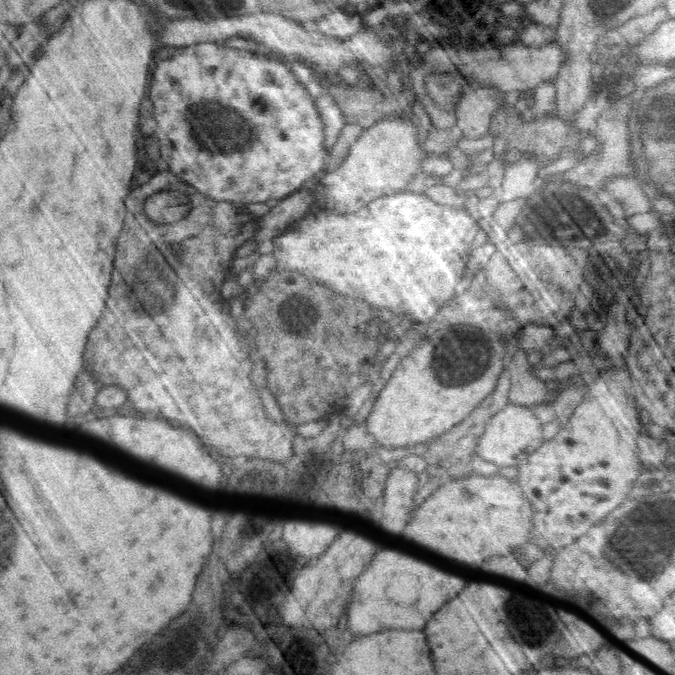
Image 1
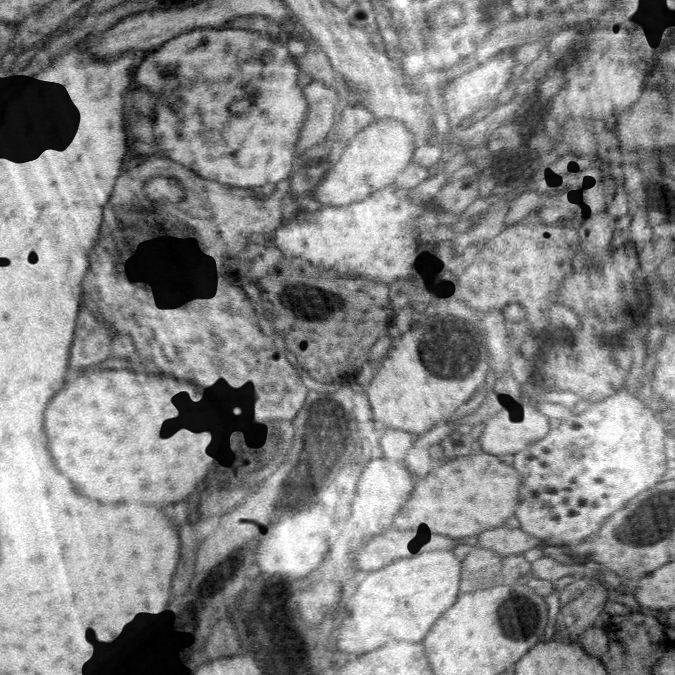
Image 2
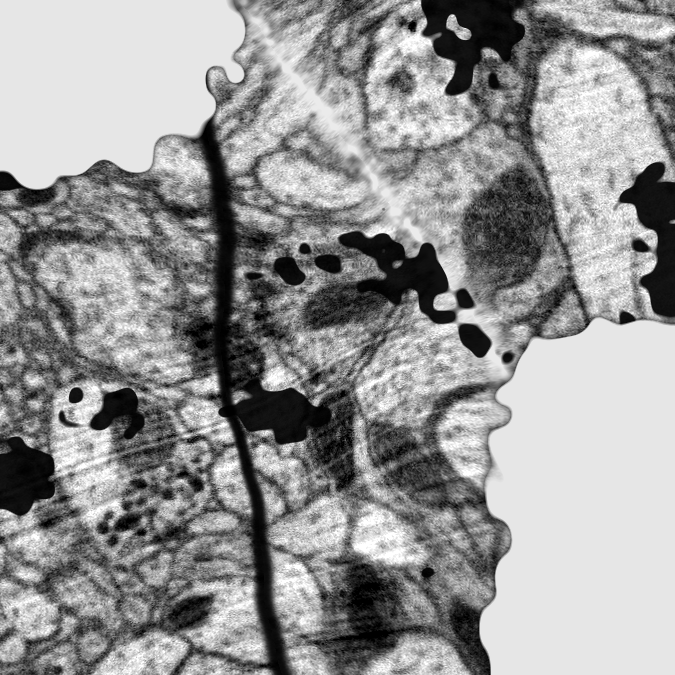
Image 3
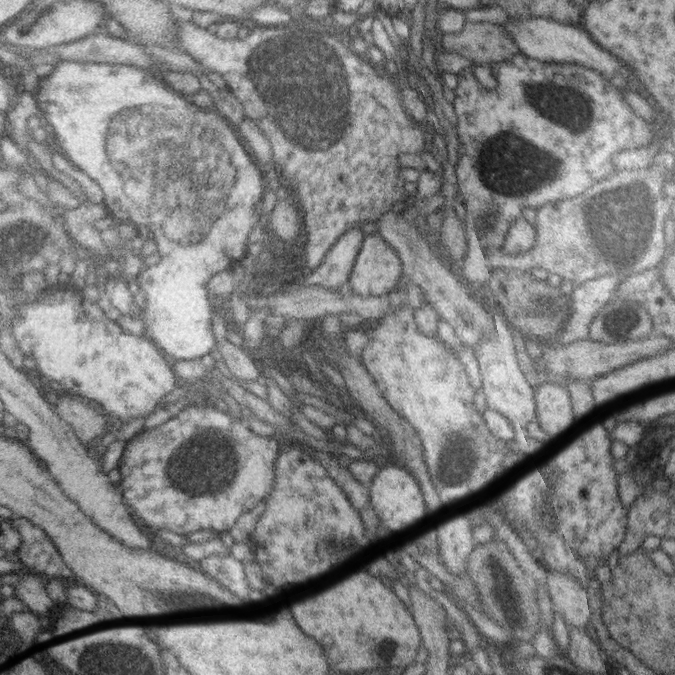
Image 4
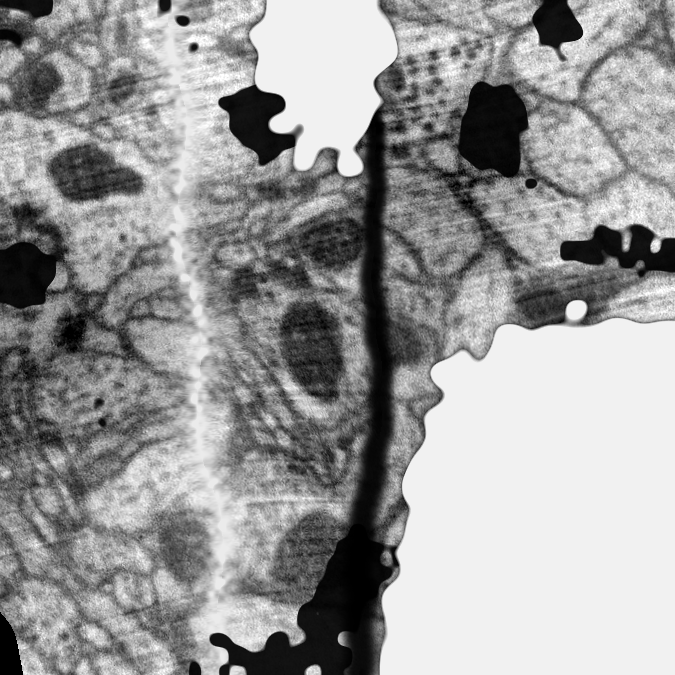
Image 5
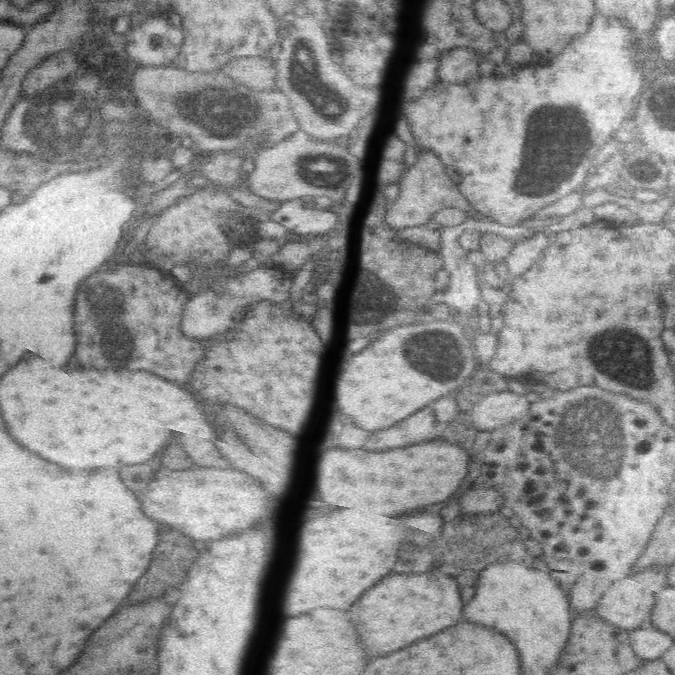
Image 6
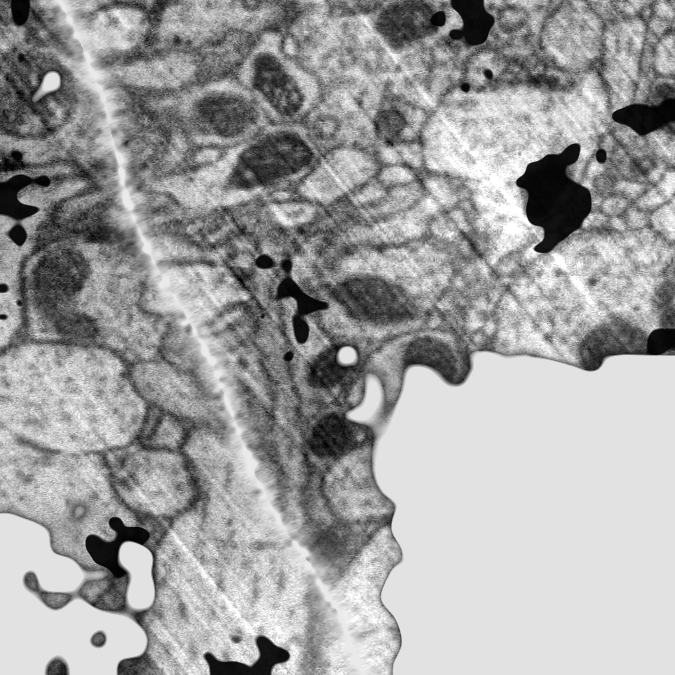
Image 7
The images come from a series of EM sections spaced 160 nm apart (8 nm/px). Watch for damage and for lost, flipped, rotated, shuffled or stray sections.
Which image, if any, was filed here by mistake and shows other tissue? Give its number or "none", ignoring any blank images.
4

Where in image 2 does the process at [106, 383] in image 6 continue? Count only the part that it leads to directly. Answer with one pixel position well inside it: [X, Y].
[124, 438]

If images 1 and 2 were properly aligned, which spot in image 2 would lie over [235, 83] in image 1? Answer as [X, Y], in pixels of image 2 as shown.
[238, 69]

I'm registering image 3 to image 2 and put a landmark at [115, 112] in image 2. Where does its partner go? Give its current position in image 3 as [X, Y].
[533, 80]

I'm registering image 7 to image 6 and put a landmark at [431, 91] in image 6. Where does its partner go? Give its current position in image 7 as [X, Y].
[452, 103]

